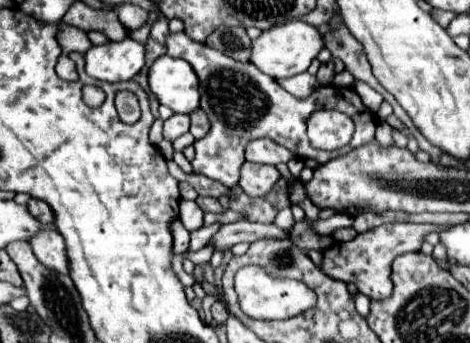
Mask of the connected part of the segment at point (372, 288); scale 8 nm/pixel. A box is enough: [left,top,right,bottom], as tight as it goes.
[321,223,447,301]

